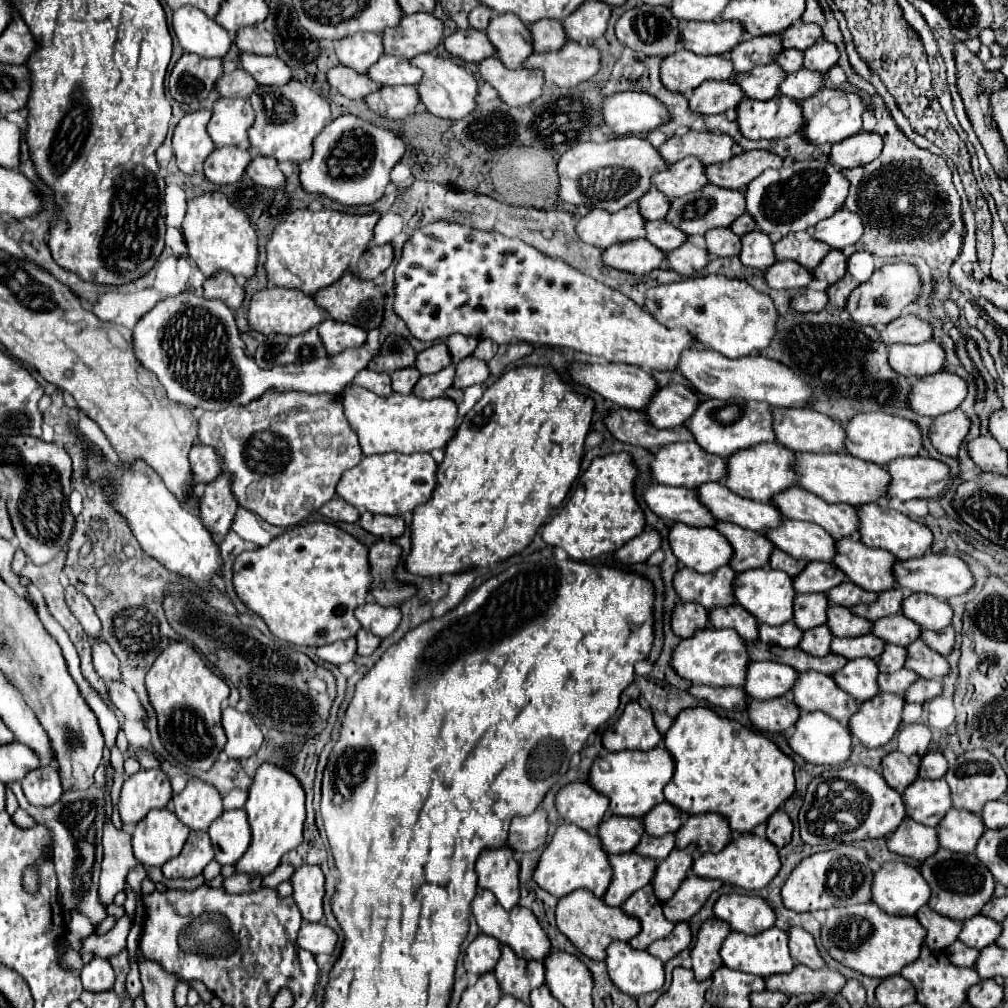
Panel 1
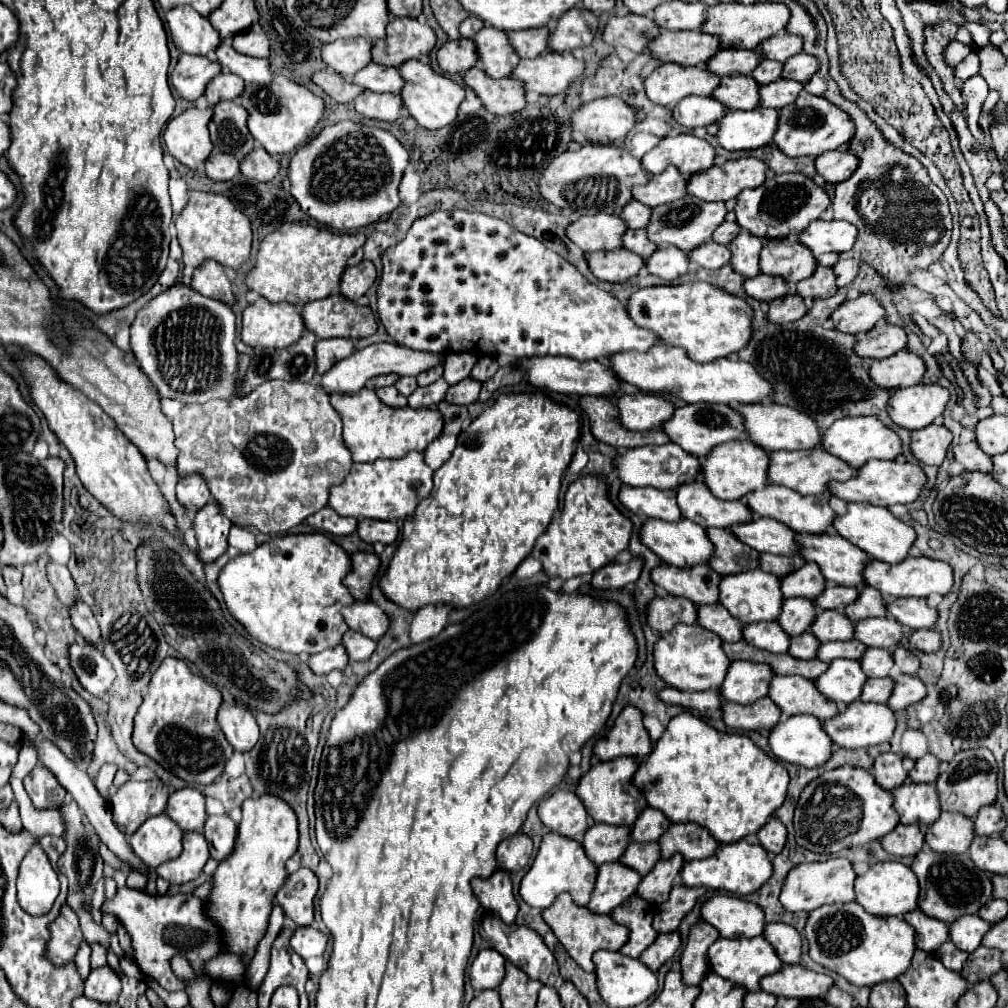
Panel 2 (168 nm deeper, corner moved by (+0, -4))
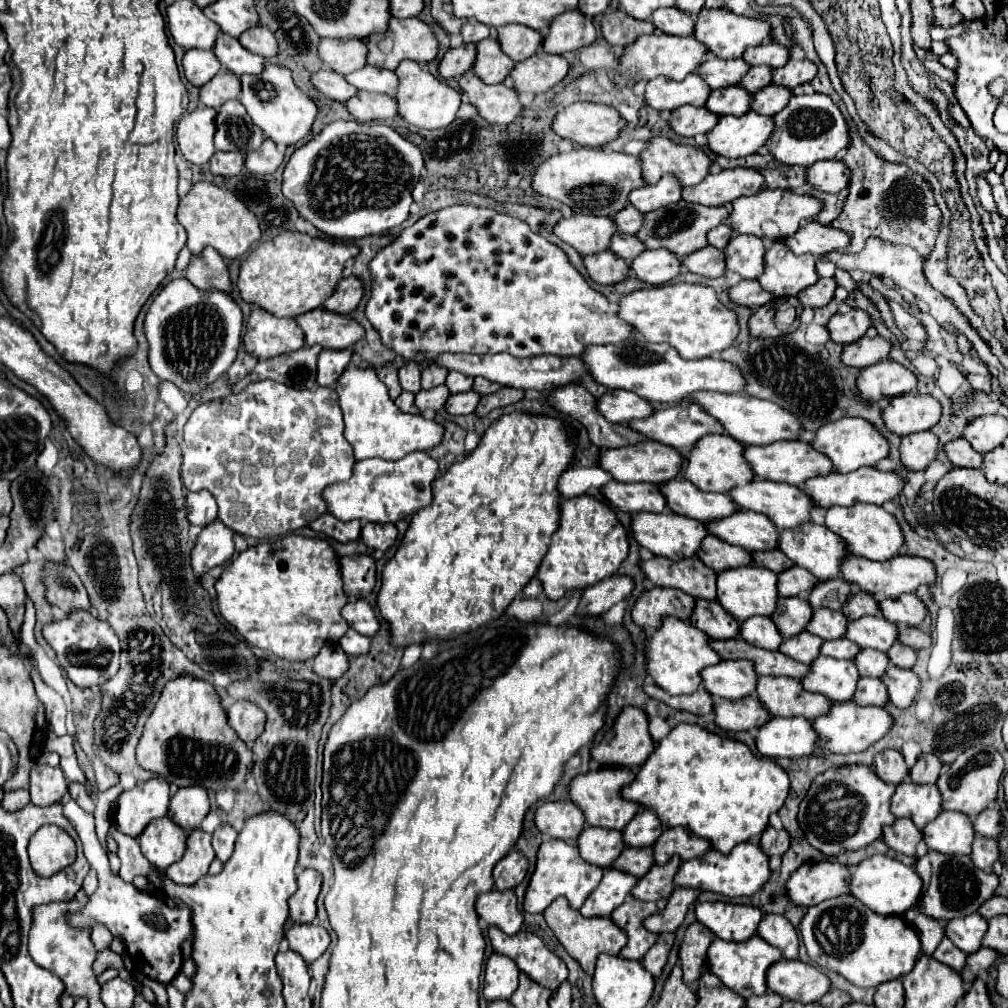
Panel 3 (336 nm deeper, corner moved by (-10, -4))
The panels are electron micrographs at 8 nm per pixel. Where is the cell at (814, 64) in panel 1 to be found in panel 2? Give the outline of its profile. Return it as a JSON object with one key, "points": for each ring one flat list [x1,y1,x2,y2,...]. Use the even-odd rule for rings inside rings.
{"points":[[799,53,799,55,795,55,793,59,789,59,789,61,785,63,781,77,807,83,817,71,819,71,819,59,815,59,815,55]]}

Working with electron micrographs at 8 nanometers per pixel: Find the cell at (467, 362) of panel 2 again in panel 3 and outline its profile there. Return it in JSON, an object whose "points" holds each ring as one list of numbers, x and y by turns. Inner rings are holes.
{"points":[[449,371,445,385,451,393,463,393,463,391,469,391,473,387,473,377,461,375,459,371]]}

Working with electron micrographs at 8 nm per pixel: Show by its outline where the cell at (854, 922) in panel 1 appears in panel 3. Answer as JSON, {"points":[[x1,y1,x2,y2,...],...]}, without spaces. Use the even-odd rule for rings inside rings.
{"points":[[839,895,815,907,809,907,799,923,801,939,809,957,825,969,831,969,857,987,877,987,907,975,921,951,917,931,901,917,873,913,853,895]]}

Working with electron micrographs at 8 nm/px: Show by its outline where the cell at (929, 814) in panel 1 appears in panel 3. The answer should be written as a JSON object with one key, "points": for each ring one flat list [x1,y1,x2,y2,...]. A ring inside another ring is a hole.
{"points":[[903,779,891,797,891,813,895,817,909,817,917,829,923,829,941,813,941,797,935,785,917,785]]}

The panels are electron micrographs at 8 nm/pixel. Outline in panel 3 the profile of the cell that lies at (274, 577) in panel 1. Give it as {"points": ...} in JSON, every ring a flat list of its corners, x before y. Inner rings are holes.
{"points":[[285,535,275,541,265,541,239,553,221,573,215,583,217,607,221,617,251,645,267,649,287,661,309,661,321,647,337,645,349,625,341,617,341,609,347,603,343,581,339,575,337,555,325,539,309,539,301,535]]}

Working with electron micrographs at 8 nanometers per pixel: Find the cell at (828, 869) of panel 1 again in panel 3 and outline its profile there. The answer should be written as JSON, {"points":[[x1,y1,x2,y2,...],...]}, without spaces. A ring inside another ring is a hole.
{"points":[[831,861,803,863,785,883,789,899,799,907,811,907,831,897,849,893,849,867]]}

